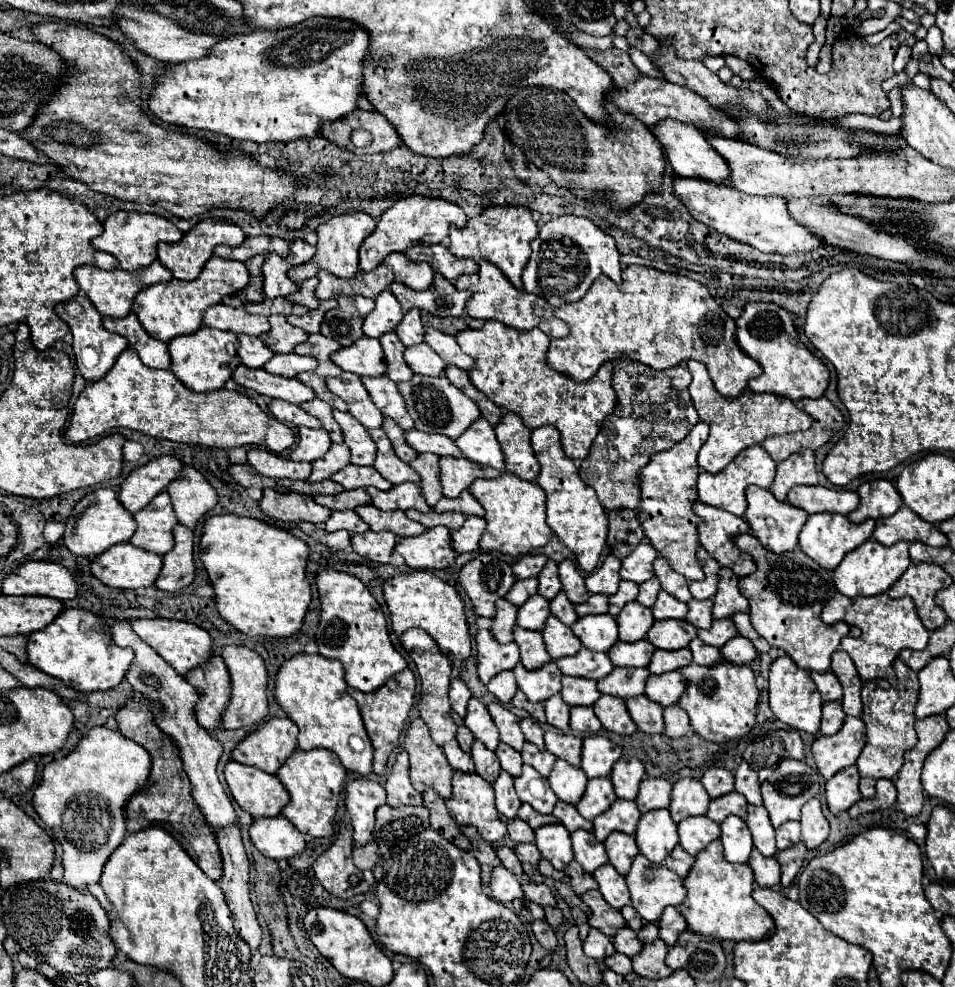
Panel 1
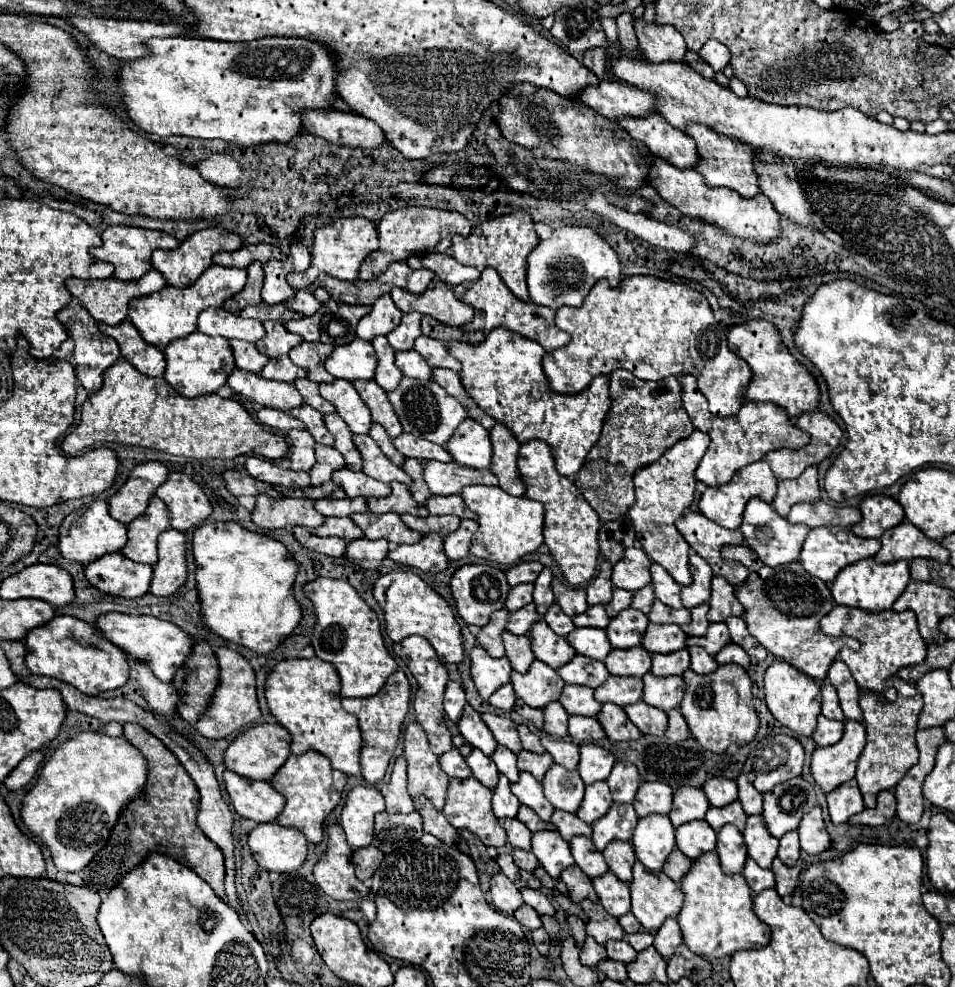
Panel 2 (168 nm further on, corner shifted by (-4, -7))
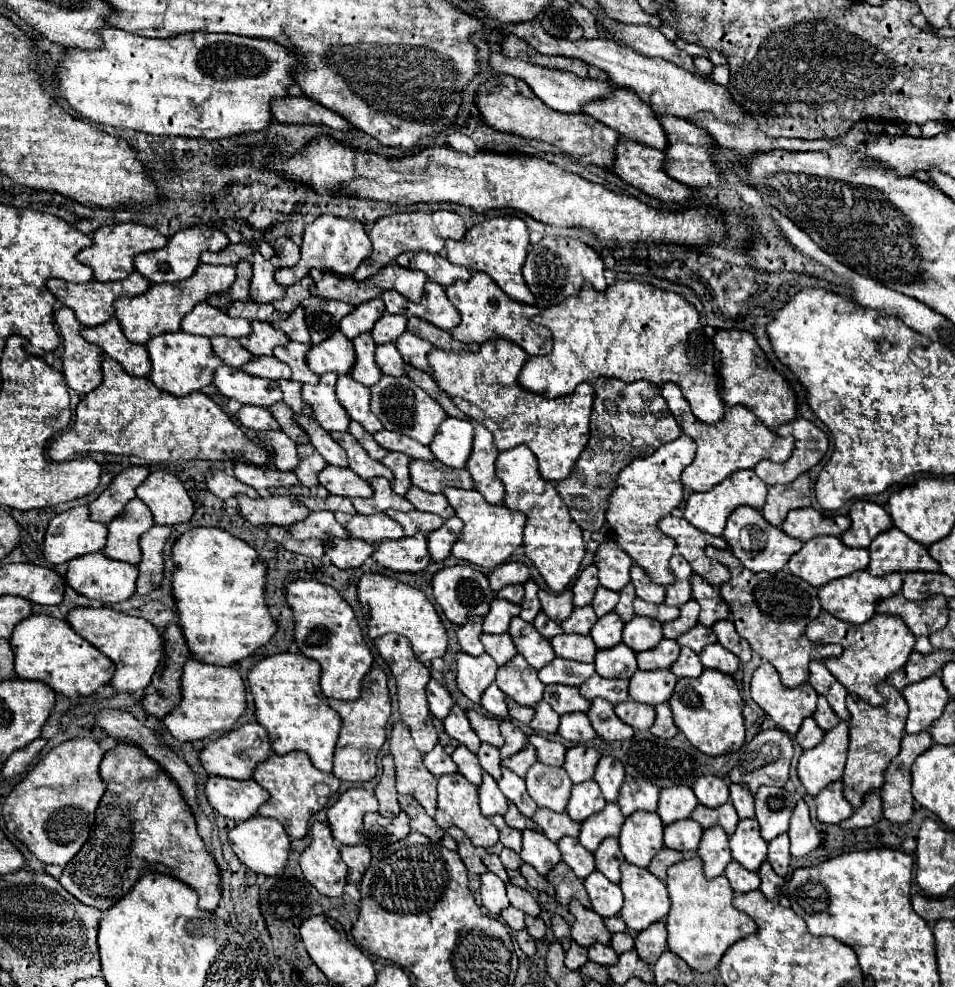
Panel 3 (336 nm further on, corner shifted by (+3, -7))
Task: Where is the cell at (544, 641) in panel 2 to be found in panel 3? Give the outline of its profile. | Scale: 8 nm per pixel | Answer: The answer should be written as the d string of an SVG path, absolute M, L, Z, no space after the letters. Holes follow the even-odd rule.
M515 617L515 619L511 619L509 633L511 633L511 639L513 639L517 651L527 659L527 663L531 667L541 669L555 659L555 651L553 651L549 639L539 635L539 631L533 627L533 623L527 623L521 617Z

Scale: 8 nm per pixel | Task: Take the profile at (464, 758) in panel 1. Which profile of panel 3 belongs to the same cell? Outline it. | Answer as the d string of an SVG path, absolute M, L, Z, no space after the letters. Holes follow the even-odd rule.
M437 743L433 751L429 751L427 755L423 755L423 761L425 761L425 767L427 767L435 777L449 775L449 773L455 773L455 771L457 771L453 759L445 753L445 749L443 749L441 743Z

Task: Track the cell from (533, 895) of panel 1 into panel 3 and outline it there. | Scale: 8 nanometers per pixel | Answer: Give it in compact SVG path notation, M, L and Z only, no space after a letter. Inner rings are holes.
M509 883L509 885L507 885L507 895L509 895L509 901L511 901L513 907L525 911L527 915L539 917L541 907L539 907L539 903L535 901L535 897L533 897L529 891L525 891L525 889L521 889L521 887Z

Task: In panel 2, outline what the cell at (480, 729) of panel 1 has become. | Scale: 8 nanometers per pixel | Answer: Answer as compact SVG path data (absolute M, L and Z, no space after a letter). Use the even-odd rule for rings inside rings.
M466 705L464 711L462 711L462 717L460 717L460 723L458 723L458 729L460 729L460 735L476 749L480 749L484 755L492 755L494 749L496 749L496 739L490 735L488 727L482 723L480 715L470 707Z

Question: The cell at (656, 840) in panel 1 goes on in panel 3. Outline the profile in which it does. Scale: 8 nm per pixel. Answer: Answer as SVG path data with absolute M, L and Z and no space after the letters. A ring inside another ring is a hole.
M635 813L625 819L619 835L625 861L647 867L663 849L663 823L657 813Z

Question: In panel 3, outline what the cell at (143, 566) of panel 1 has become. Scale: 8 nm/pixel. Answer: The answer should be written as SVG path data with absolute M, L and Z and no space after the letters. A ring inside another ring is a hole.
M101 551L69 561L67 573L65 573L67 585L71 585L77 593L81 593L89 599L99 599L103 603L119 603L119 601L129 599L135 593L137 577L139 577L139 569L135 565L123 563L123 561L113 561Z

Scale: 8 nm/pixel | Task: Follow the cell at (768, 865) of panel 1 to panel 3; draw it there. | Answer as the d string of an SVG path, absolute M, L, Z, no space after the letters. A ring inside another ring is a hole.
M731 861L725 869L725 877L731 881L731 887L735 893L747 893L747 891L755 891L759 889L759 875L753 871L747 871L743 865L739 865L737 861Z

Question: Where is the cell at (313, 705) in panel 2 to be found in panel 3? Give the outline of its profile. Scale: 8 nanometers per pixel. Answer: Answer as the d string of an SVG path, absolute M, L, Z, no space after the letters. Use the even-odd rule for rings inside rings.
M279 653L265 657L249 671L247 677L255 699L257 721L267 729L273 751L279 755L305 751L317 769L333 773L333 757L341 731L341 719L321 693L319 679L321 665L301 653Z

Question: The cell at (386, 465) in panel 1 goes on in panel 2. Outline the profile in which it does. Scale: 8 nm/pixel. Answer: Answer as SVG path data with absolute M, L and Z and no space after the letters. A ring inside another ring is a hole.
M354 435L352 437L356 449L362 455L362 471L382 483L392 483L392 481L400 481L410 485L412 479L402 471L402 467L394 465L376 445L376 441L370 435Z

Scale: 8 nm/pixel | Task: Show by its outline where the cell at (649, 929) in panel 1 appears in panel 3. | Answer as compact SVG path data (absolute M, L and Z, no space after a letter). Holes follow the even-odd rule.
M613 933L613 939L611 939L611 947L621 955L621 953L627 953L635 947L633 943L633 935L631 933Z

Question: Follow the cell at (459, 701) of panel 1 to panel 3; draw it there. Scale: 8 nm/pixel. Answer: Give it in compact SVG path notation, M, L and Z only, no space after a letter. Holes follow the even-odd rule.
M431 679L429 685L427 685L427 701L429 701L429 711L441 721L449 715L451 707L455 705L449 691L435 679Z

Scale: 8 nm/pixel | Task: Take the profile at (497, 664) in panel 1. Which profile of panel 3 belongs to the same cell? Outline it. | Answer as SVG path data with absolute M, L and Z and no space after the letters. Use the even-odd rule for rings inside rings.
M457 653L457 687L473 703L479 703L483 691L495 681L495 677L497 677L497 663L487 653L481 657Z

